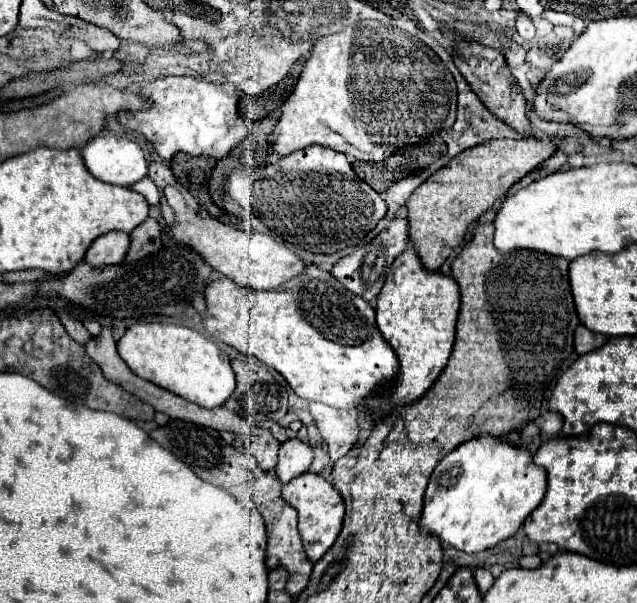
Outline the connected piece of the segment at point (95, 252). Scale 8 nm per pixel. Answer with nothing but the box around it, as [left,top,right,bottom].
[86,231,130,267]

